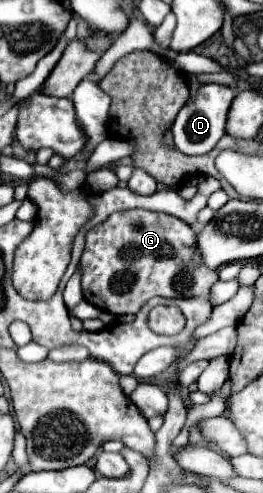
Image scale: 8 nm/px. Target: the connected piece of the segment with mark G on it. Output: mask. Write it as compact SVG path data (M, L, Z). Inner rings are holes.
M148 209L116 211L106 223L88 231L88 245L80 259L84 297L114 315L138 313L154 295L168 299L204 297L210 301L210 287L218 281L218 275L206 269L200 257L194 263L194 245L196 233L174 215Z

